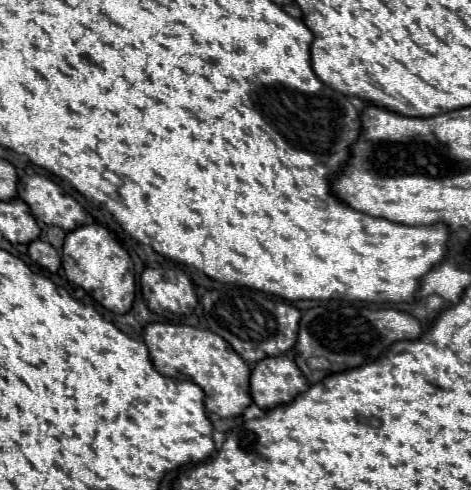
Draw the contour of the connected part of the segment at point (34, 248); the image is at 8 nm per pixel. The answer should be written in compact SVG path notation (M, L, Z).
M33 240L29 244L29 258L33 264L39 264L49 272L57 272L57 268L61 266L59 252L45 240Z

